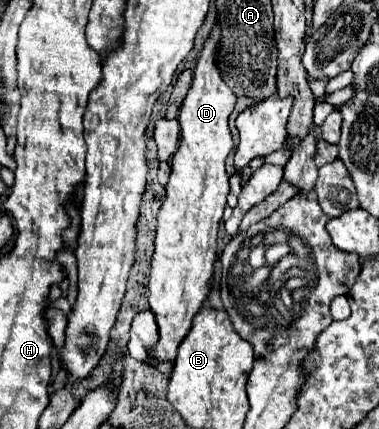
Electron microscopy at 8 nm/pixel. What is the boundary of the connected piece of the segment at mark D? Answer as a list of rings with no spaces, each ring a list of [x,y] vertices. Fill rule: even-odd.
[[[216,25],[206,39],[202,53],[198,55],[194,81],[180,109],[178,121],[182,127],[182,139],[172,157],[172,175],[166,185],[166,199],[158,213],[156,251],[152,255],[148,299],[160,329],[160,341],[150,353],[162,361],[176,359],[176,349],[190,331],[192,317],[198,313],[200,305],[210,293],[218,227],[226,207],[226,195],[230,191],[224,159],[234,147],[228,117],[234,109],[236,95],[222,81],[220,71],[216,69],[214,55],[218,41],[220,29]]]

